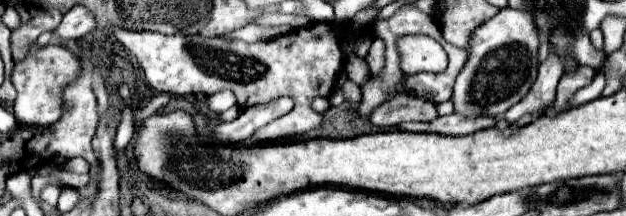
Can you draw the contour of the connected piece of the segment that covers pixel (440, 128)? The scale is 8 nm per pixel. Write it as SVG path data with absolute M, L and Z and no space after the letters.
M449 114L449 116L435 118L433 122L407 122L407 124L401 124L401 130L433 132L433 134L445 134L445 136L465 136L465 134L473 134L491 126L495 126L495 118L491 116L467 118L461 114Z

